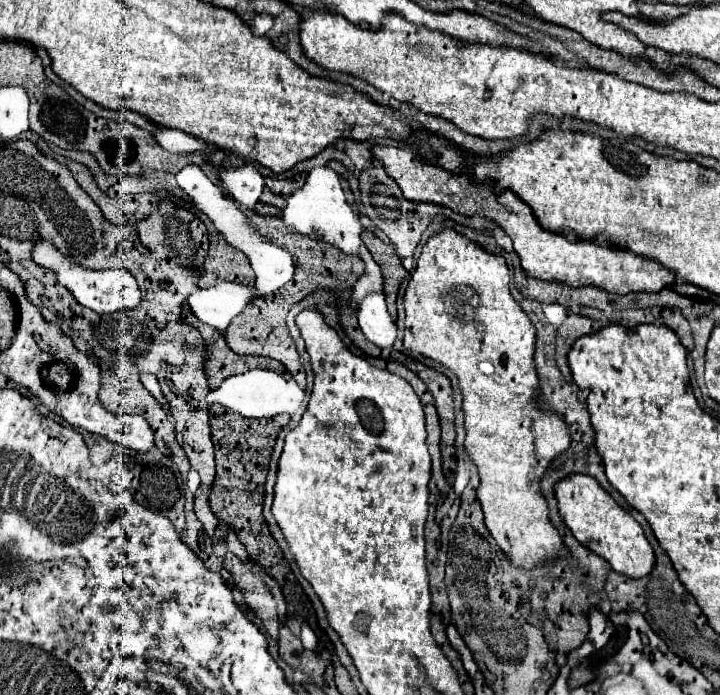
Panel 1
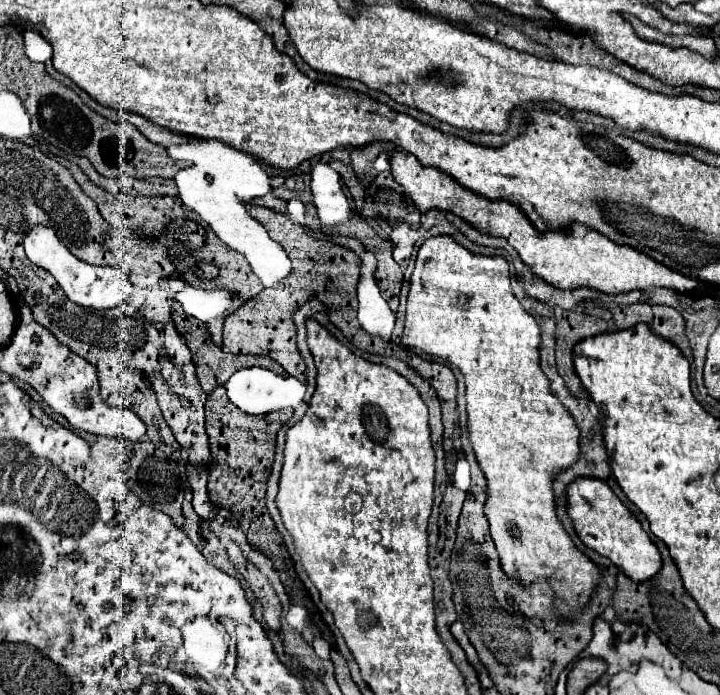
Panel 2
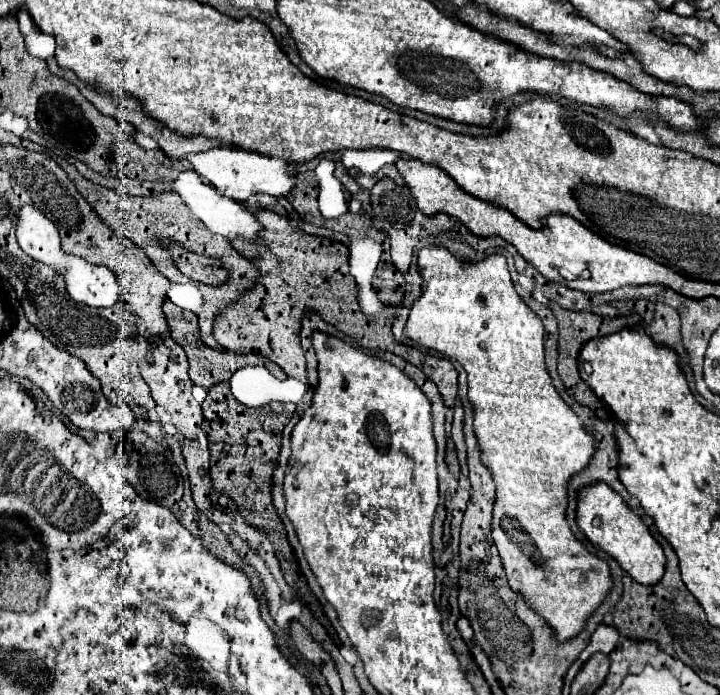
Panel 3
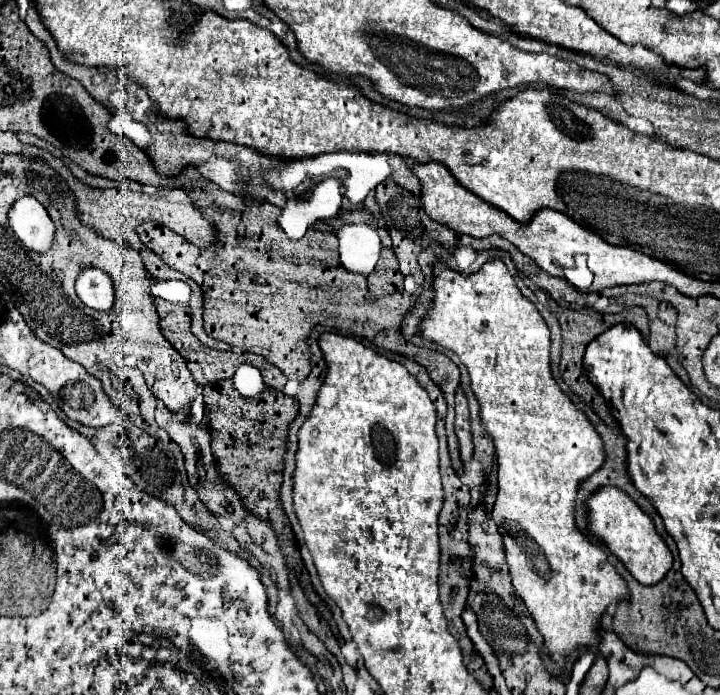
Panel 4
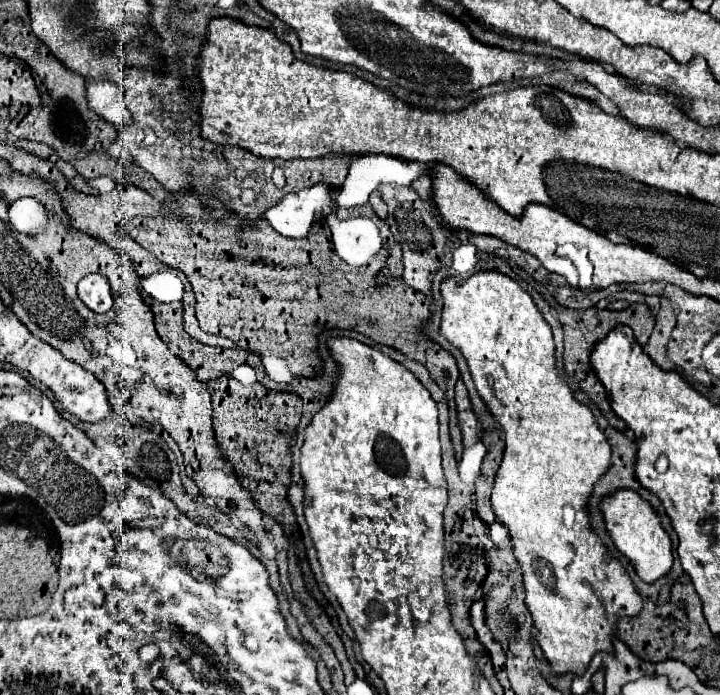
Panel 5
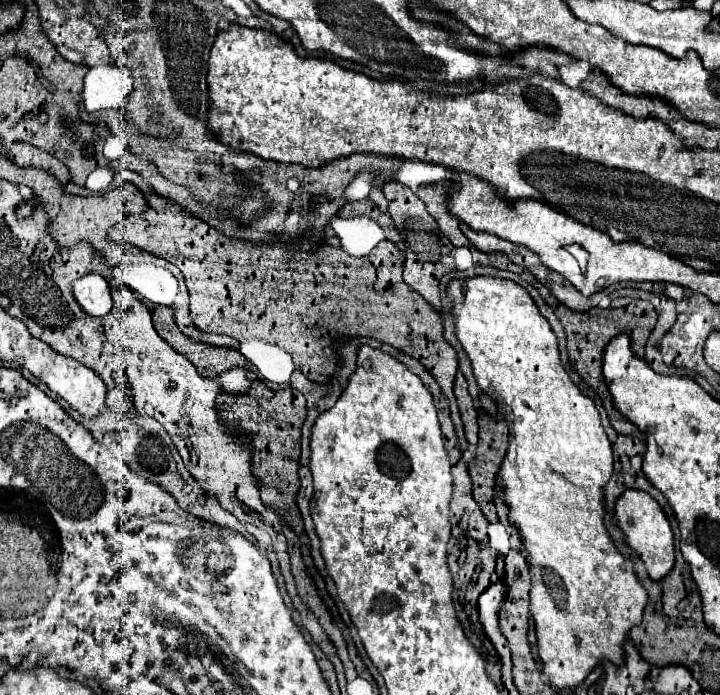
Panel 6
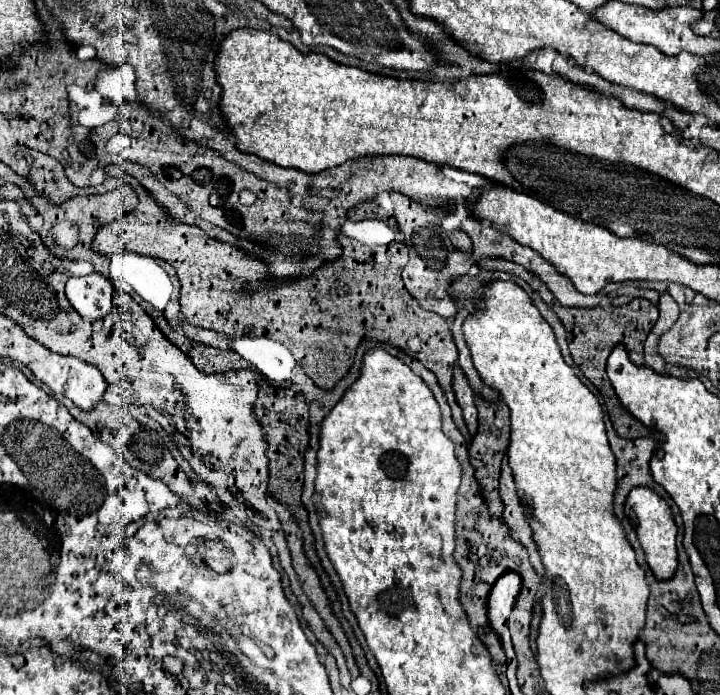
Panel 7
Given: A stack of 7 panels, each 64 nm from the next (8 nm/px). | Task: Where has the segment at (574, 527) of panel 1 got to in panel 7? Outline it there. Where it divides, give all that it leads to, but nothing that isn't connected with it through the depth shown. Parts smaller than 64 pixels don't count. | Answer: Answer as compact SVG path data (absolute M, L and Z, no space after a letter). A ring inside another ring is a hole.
M636 486L630 490L628 502L626 502L626 514L634 516L634 528L638 532L640 544L646 552L646 562L650 566L650 570L654 572L654 576L658 580L670 580L676 570L678 570L678 550L676 550L676 522L672 516L672 510L668 506L666 500L662 500L654 490L646 488L646 486Z

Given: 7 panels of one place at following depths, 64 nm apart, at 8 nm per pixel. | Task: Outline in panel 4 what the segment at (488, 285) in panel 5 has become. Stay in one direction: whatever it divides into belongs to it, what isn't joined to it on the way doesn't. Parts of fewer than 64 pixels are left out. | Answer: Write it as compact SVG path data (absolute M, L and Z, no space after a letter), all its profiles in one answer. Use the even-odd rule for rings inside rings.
M500 260L488 262L486 266L482 266L478 272L462 276L460 272L452 272L450 268L444 266L436 266L434 268L436 278L434 278L434 306L430 310L430 314L424 318L422 322L422 336L426 340L434 340L438 342L442 348L448 348L452 352L456 352L462 360L462 364L468 368L470 372L470 380L472 380L472 390L480 402L480 416L482 416L482 424L488 428L490 436L494 438L494 448L496 448L496 458L498 458L498 492L496 492L496 502L494 502L494 510L492 510L492 518L498 524L498 530L502 534L504 540L504 548L506 548L506 560L508 560L508 568L510 568L510 576L512 576L512 584L516 588L516 592L520 594L520 598L524 600L528 612L532 614L540 634L542 634L542 644L544 648L550 652L550 656L558 654L562 658L568 658L572 654L582 656L584 652L594 652L600 644L600 630L602 630L602 614L606 614L610 610L612 604L620 604L620 602L628 602L630 600L630 590L624 582L624 578L616 572L616 568L608 562L606 554L598 548L592 546L586 536L578 530L576 522L574 522L574 502L576 502L576 492L580 488L580 484L590 478L596 470L602 468L602 464L606 462L606 450L604 450L604 442L598 436L598 432L594 430L592 422L588 420L588 416L578 410L574 406L574 402L560 390L560 386L556 384L556 380L552 378L552 370L550 370L550 330L542 318L542 314L536 310L536 306L532 302L528 302L526 296L522 296L522 292L518 290L514 278L508 274L506 266Z

